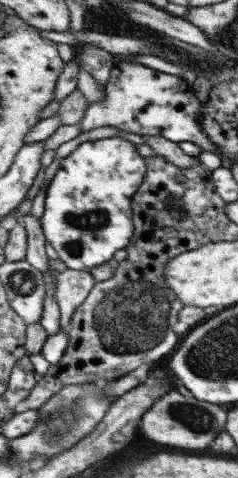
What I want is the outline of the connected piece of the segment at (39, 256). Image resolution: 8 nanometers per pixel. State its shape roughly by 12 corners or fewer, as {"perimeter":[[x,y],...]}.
{"perimeter":[[18,219],[26,232],[24,261],[41,274],[51,273],[40,221]]}

